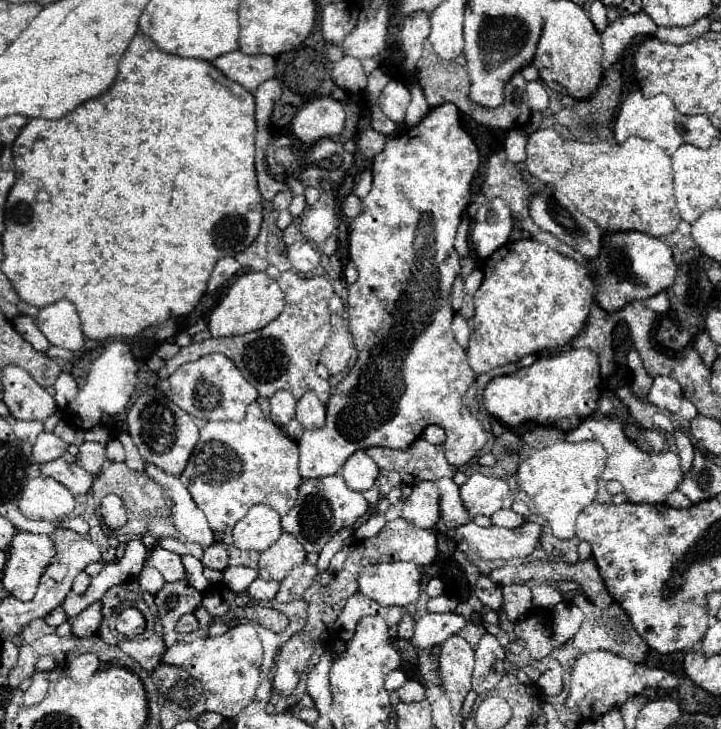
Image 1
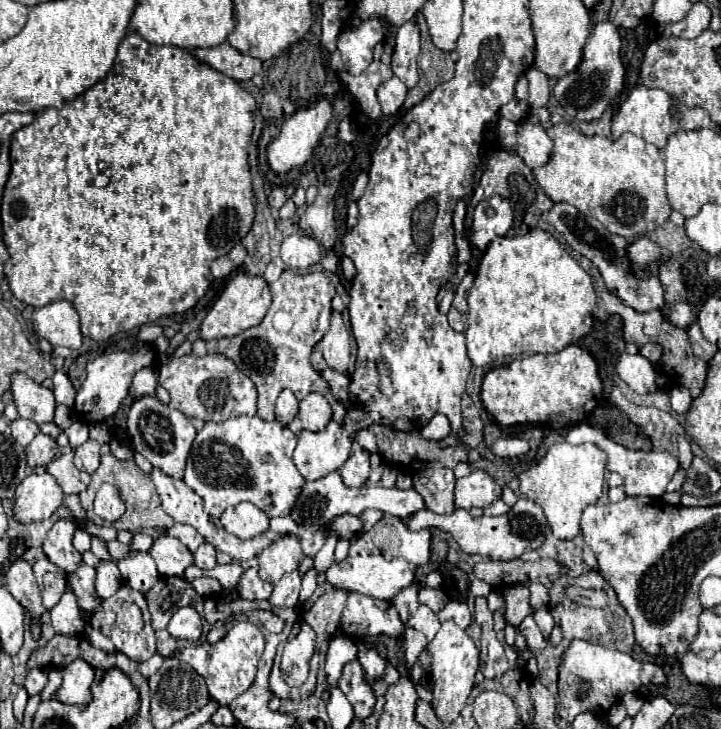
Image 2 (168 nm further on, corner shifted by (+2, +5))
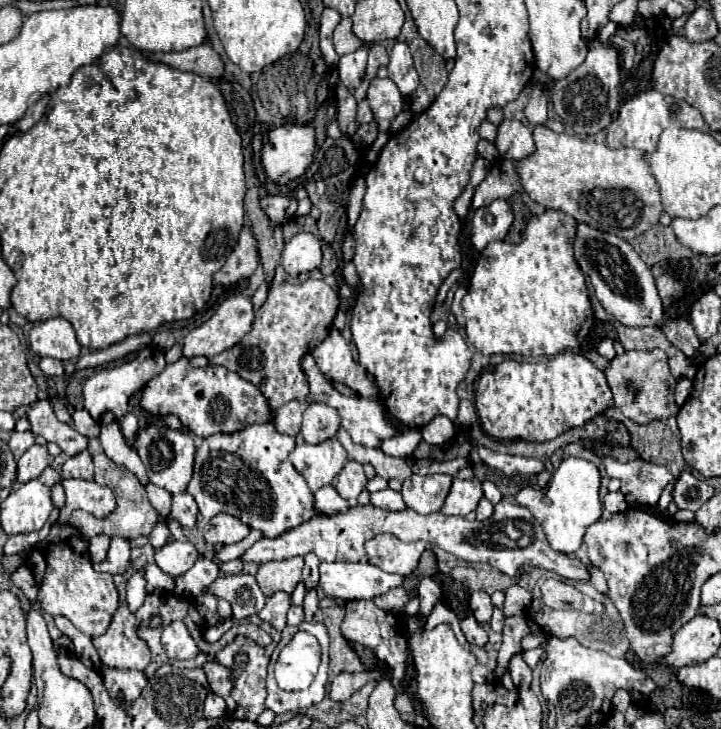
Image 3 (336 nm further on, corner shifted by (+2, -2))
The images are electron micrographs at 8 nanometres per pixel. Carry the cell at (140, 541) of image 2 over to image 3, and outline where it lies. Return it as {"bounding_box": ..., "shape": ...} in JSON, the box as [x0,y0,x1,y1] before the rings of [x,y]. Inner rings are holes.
{"bounding_box":[149,522,171,548],"shape":[[[159,522],[153,532],[149,534],[149,542],[153,548],[161,548],[165,546],[167,542],[171,540],[171,534],[169,534],[169,528],[167,528],[167,522]]]}

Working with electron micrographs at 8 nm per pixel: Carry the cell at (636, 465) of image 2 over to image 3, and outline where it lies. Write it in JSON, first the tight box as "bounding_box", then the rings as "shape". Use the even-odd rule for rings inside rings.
{"bounding_box":[603,458,673,506],"shape":[[[603,458],[607,474],[621,480],[621,492],[629,504],[657,506],[657,500],[665,486],[673,480],[673,474],[659,464],[635,458],[631,462],[617,462],[613,458]]]}

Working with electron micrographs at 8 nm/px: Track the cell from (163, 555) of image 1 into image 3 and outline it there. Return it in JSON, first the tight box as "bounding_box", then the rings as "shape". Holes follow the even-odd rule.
{"bounding_box":[155,540,201,578],"shape":[[[171,540],[155,552],[157,566],[173,578],[185,574],[185,570],[189,570],[197,558],[201,558],[201,552],[191,542]]]}

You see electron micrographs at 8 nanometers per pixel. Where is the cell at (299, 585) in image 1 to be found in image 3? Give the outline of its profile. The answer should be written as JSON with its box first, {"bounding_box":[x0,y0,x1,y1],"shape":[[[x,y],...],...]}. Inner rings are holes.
{"bounding_box":[259,592,291,632],"shape":[[[277,592],[265,602],[265,608],[259,612],[259,618],[263,622],[269,622],[275,630],[281,632],[285,628],[285,616],[289,608],[291,608],[291,596]]]}

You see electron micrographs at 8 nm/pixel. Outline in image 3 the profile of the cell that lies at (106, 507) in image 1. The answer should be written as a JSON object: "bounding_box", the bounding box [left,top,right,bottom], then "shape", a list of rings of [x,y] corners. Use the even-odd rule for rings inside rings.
{"bounding_box":[59,480,115,522],"shape":[[[63,480],[63,488],[67,494],[67,504],[63,506],[63,514],[59,522],[67,522],[69,514],[77,508],[95,514],[97,518],[105,518],[105,514],[115,510],[115,496],[109,486],[101,486],[95,480]]]}

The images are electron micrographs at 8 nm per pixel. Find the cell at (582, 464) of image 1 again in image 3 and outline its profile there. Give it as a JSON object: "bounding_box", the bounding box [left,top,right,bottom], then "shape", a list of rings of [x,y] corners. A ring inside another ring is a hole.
{"bounding_box":[517,458,603,554],"shape":[[[565,458],[553,478],[549,480],[547,488],[523,488],[517,494],[517,504],[529,508],[529,512],[535,516],[535,520],[543,526],[549,546],[555,552],[561,554],[573,554],[579,550],[583,542],[583,534],[589,528],[589,524],[597,522],[601,518],[603,506],[599,500],[599,470],[595,464],[583,460],[583,458]]]}

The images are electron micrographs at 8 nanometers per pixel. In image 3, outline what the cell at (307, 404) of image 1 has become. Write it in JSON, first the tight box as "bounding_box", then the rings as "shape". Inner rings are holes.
{"bounding_box":[301,402,341,444],"shape":[[[313,402],[303,412],[301,434],[307,444],[319,444],[327,438],[333,438],[339,426],[341,426],[341,418],[335,408]]]}

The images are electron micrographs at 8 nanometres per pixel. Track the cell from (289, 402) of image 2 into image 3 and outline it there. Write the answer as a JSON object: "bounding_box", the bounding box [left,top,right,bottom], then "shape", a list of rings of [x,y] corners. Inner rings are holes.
{"bounding_box":[275,402,305,436],"shape":[[[287,402],[285,406],[281,406],[277,410],[277,418],[275,418],[275,428],[281,434],[289,434],[289,436],[297,436],[301,430],[301,416],[303,416],[305,404],[301,402]]]}

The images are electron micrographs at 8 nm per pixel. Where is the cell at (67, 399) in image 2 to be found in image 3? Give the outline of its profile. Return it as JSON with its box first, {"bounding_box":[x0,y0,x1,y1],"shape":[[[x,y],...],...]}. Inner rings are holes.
{"bounding_box":[73,410,99,438],"shape":[[[75,410],[73,414],[75,420],[75,430],[87,438],[97,438],[99,436],[99,424],[95,424],[95,420],[91,418],[91,414],[87,410]]]}

